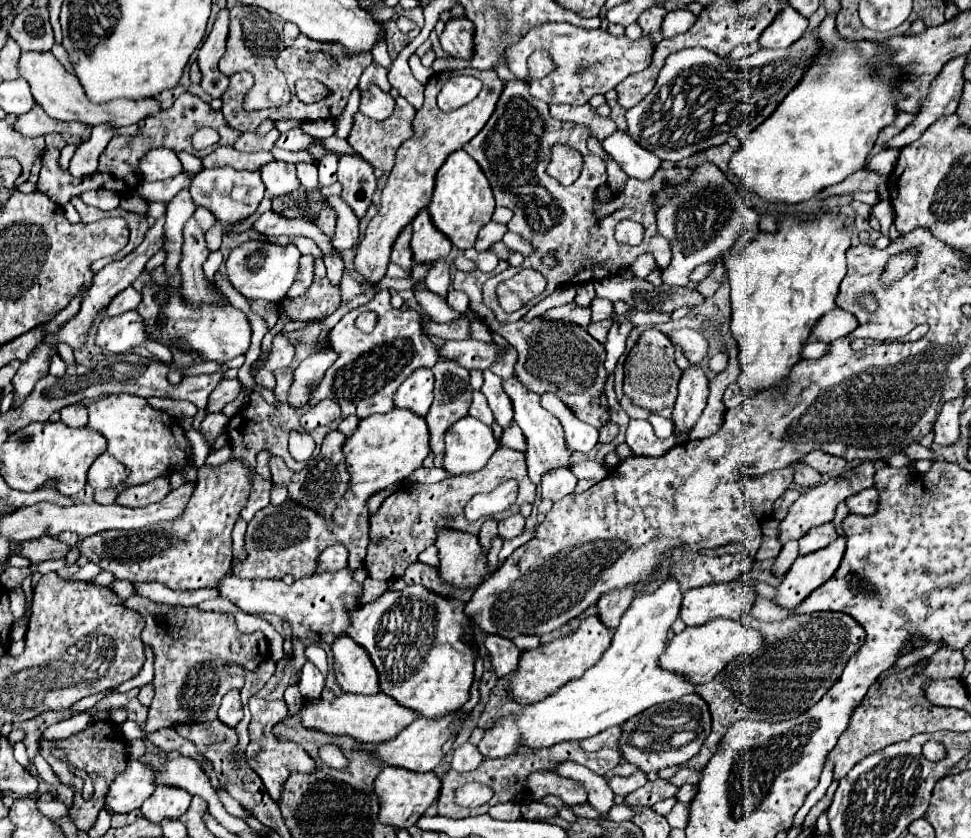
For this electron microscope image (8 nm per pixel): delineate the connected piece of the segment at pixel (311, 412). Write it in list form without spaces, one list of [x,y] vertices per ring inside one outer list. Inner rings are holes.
[[[324,399],[320,403],[316,403],[314,407],[310,407],[304,415],[302,415],[302,427],[304,429],[316,429],[318,425],[326,425],[334,419],[340,417],[340,407],[336,401],[332,399]]]

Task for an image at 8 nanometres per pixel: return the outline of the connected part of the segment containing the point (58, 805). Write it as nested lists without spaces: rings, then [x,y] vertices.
[[[37,800],[37,808],[52,821],[59,821],[62,817],[68,817],[68,821],[72,821],[68,813],[68,807],[62,802],[54,800],[43,803]]]

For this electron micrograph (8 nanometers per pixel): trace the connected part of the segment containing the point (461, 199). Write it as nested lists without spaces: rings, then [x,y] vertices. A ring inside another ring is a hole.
[[[454,151],[436,173],[434,197],[428,203],[426,211],[434,227],[444,233],[452,245],[456,245],[460,251],[474,247],[478,231],[492,219],[494,195],[480,165],[466,151]]]

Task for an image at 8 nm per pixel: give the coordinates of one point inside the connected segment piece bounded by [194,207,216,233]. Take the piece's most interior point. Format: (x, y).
(205, 220)

